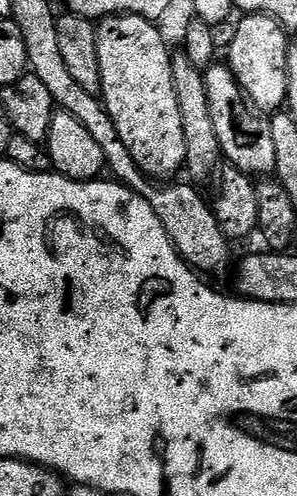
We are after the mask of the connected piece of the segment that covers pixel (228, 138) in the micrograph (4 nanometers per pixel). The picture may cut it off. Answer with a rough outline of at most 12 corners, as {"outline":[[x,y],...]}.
{"outline":[[229,64],[205,70],[223,158],[241,173],[274,173],[270,117]]}

